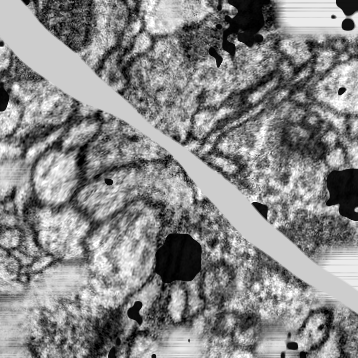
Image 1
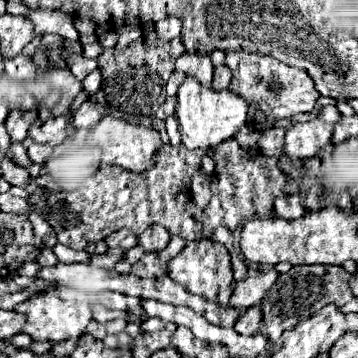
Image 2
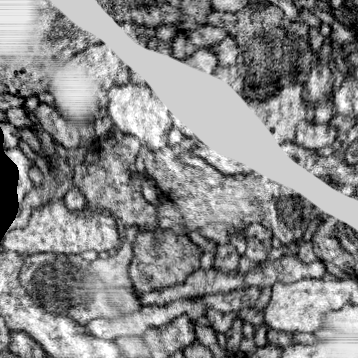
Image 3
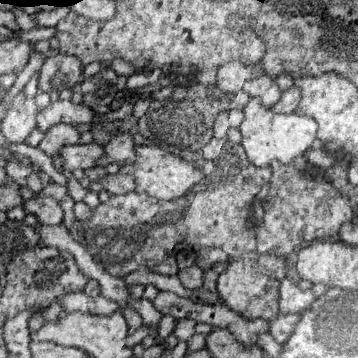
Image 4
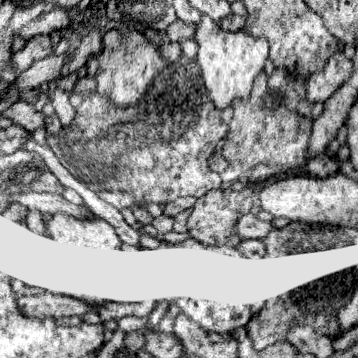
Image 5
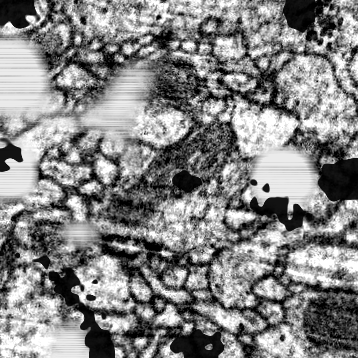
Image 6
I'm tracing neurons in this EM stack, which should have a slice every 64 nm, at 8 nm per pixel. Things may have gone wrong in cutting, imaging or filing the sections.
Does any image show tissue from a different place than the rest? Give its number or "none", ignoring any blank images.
1

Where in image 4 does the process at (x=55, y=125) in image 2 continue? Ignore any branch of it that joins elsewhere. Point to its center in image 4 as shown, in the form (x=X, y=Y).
(x=77, y=156)

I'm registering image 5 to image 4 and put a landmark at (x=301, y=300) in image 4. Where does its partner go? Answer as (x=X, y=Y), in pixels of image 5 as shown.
(x=265, y=230)

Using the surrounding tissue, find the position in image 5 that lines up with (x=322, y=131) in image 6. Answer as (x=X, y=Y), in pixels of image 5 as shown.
(x=291, y=54)

